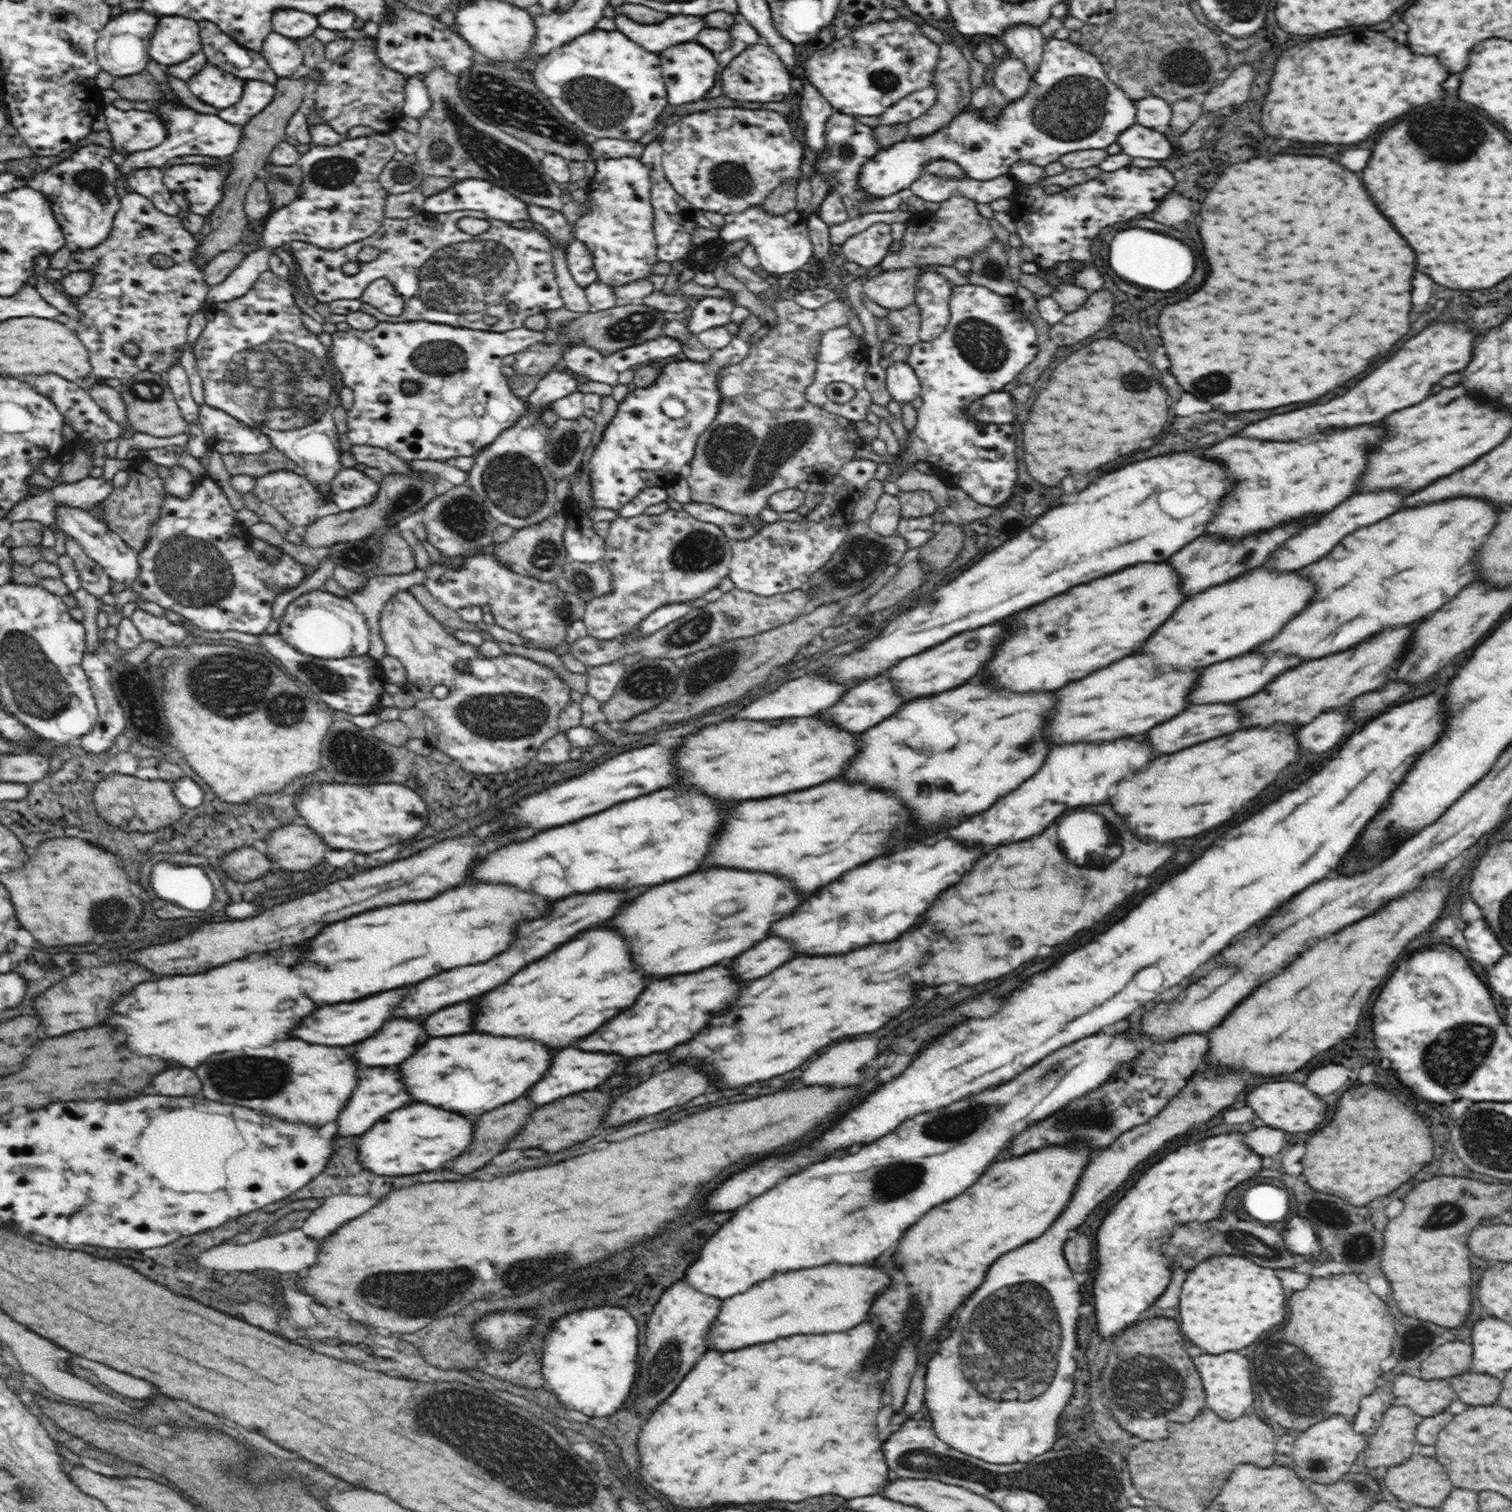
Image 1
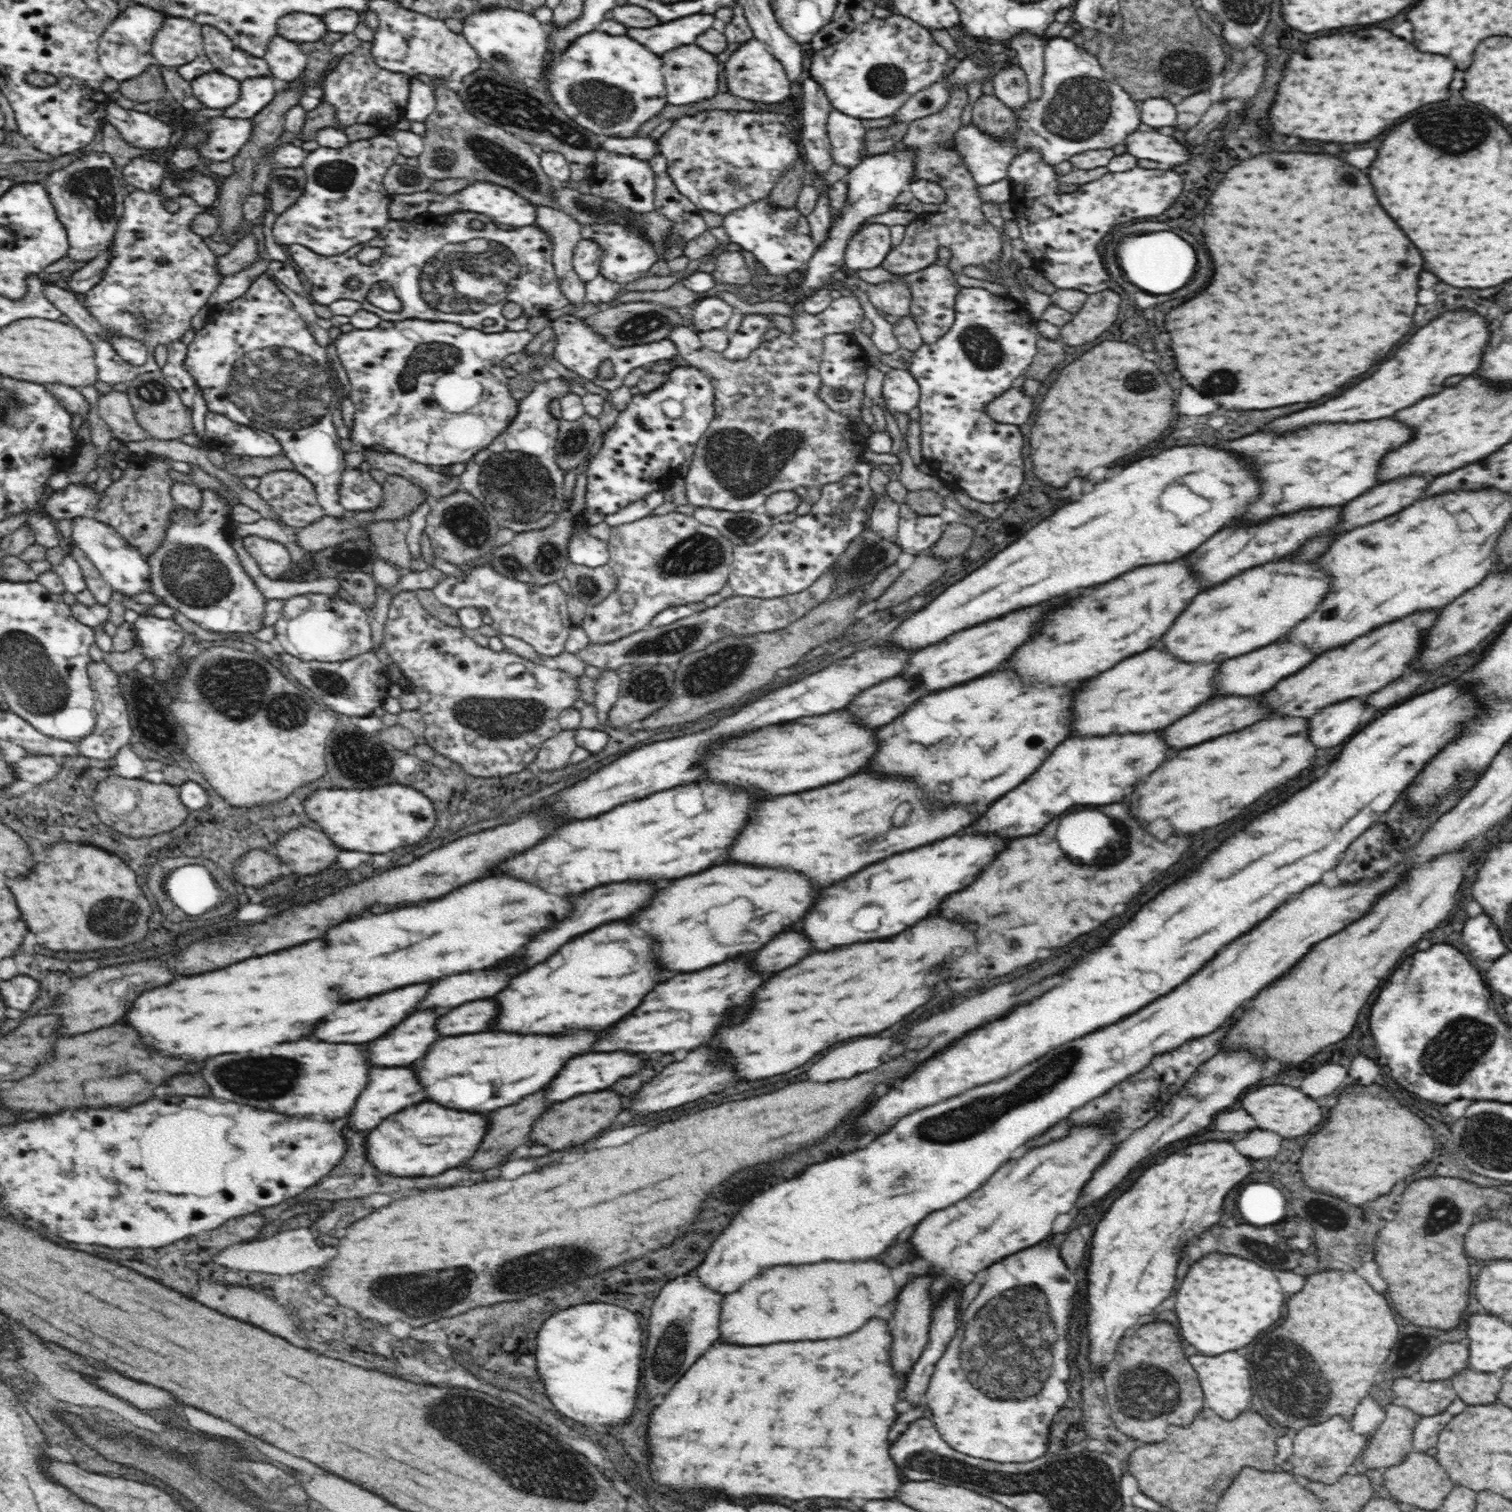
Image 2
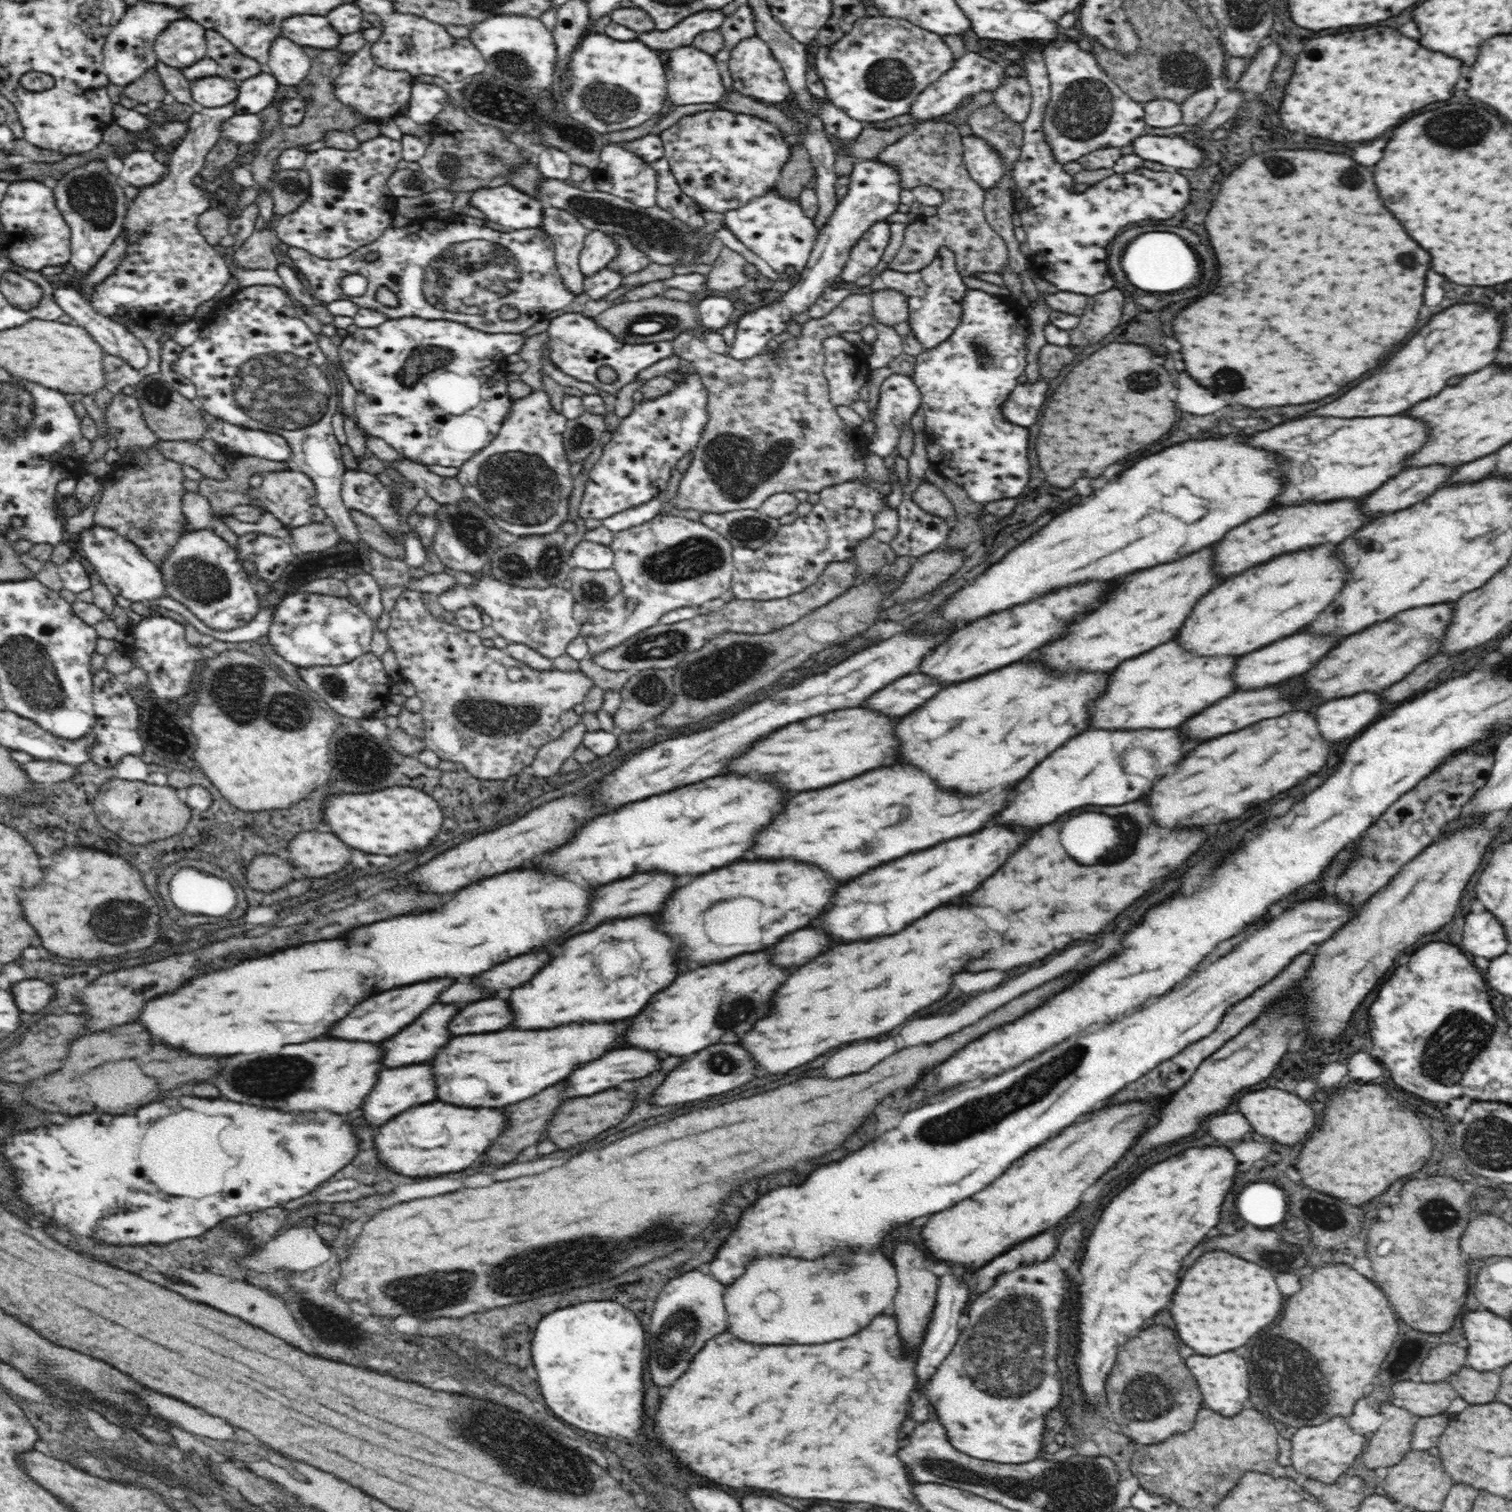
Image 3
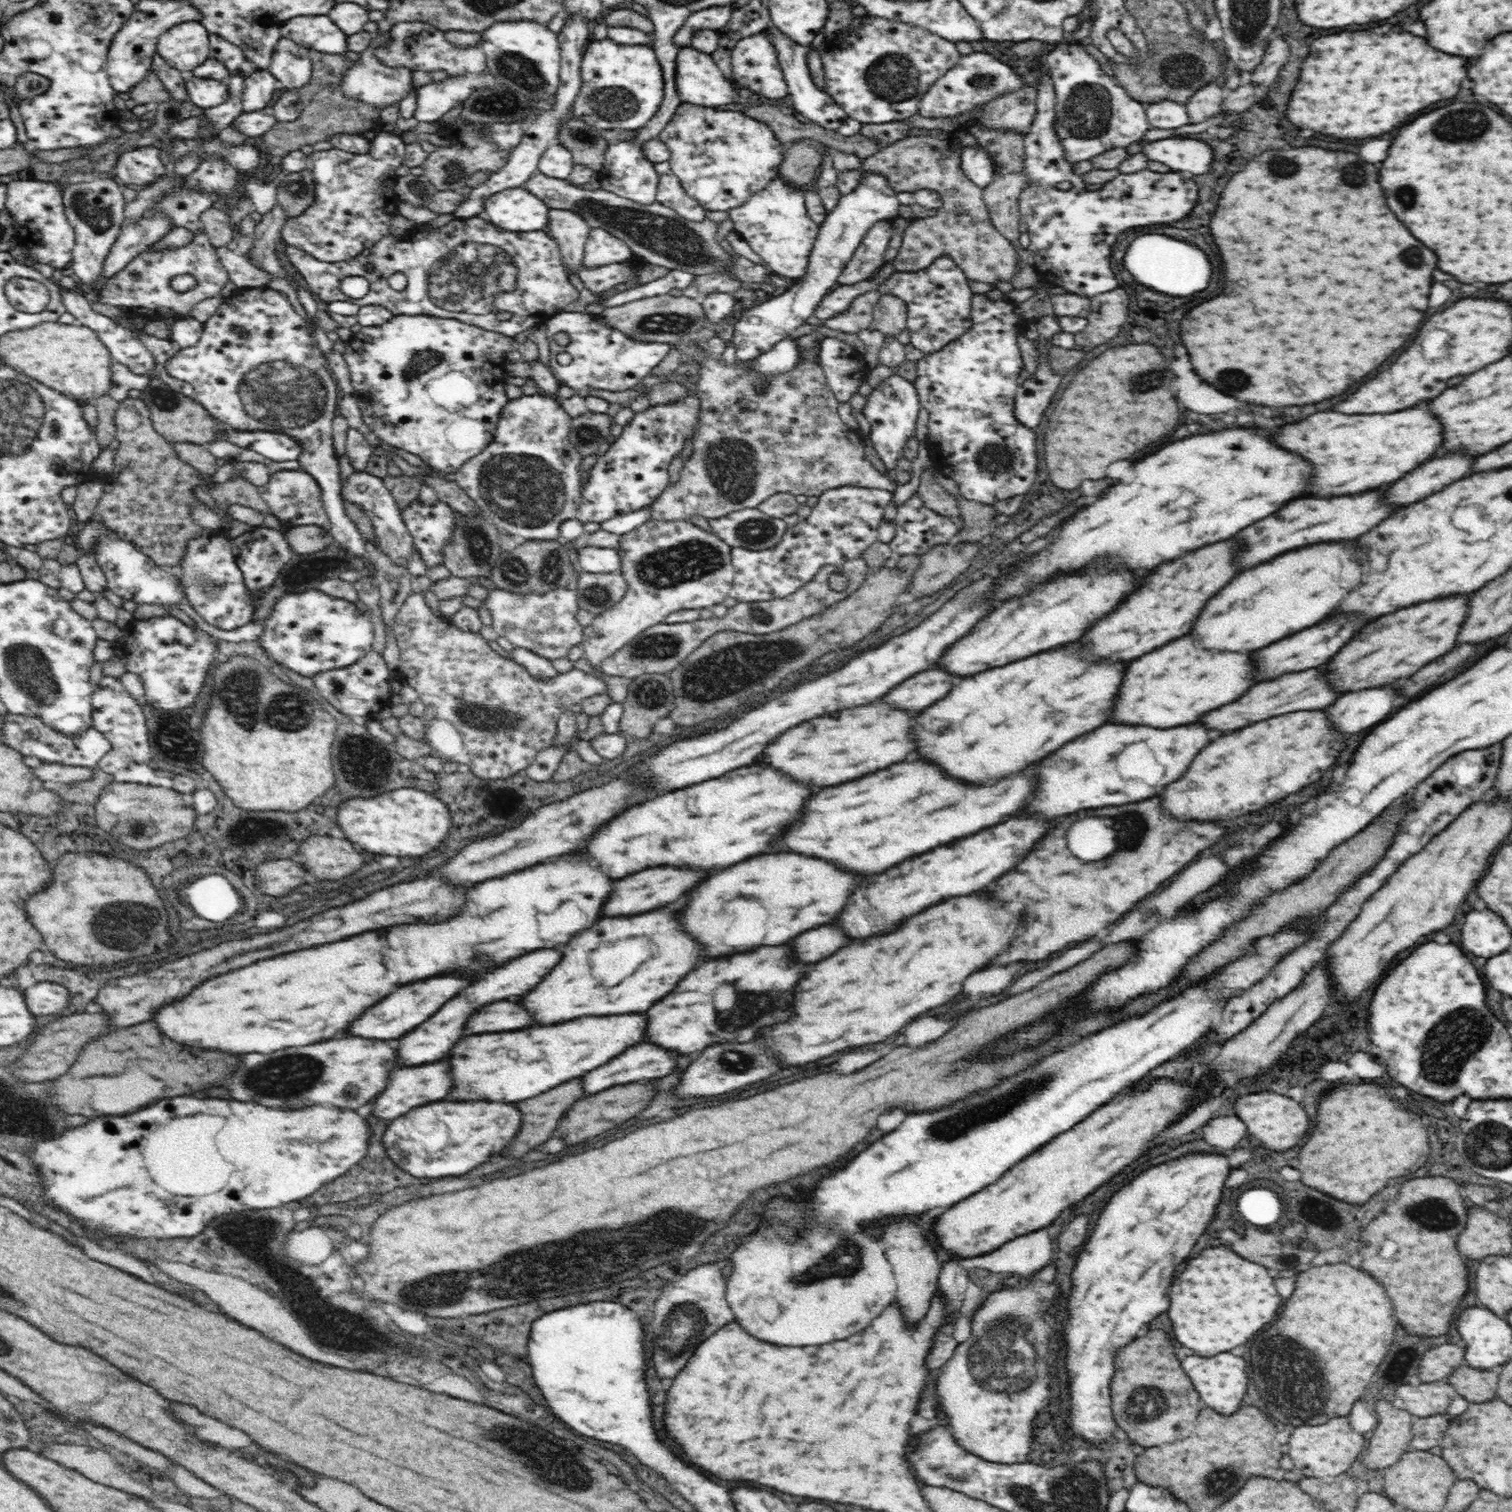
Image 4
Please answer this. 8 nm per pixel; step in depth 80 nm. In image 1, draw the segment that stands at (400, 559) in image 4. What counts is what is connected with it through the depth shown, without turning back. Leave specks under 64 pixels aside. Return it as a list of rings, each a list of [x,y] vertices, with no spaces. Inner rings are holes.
[[[354,467],[342,468],[333,478],[332,499],[342,512],[368,506],[377,498],[379,484]]]

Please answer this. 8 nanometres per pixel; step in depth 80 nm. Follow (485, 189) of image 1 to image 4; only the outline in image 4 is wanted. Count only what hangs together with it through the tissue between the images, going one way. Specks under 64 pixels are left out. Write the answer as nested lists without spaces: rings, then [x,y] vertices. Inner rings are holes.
[[[522,187],[496,192],[482,207],[488,214],[486,220],[506,231],[545,231],[549,224],[549,206]]]

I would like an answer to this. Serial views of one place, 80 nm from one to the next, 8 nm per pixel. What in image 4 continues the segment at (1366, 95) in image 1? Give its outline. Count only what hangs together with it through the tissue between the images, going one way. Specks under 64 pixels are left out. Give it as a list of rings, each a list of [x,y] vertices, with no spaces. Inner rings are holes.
[[[1384,24],[1372,30],[1340,32],[1322,36],[1312,42],[1310,54],[1306,56],[1300,80],[1290,96],[1286,116],[1296,128],[1310,128],[1320,134],[1336,138],[1372,138],[1406,124],[1422,108],[1452,98],[1460,92],[1460,82],[1466,78],[1468,58],[1450,56],[1428,46],[1420,36],[1404,32],[1400,26]]]

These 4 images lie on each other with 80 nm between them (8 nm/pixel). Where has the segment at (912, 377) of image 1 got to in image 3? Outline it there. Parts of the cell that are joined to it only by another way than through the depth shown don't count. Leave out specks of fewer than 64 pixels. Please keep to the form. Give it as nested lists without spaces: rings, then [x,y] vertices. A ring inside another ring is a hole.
[[[893,373],[884,379],[880,386],[880,402],[872,421],[876,422],[874,434],[868,438],[868,451],[878,456],[890,456],[898,444],[900,428],[910,422],[912,414],[921,408],[921,392],[916,383],[908,375]]]

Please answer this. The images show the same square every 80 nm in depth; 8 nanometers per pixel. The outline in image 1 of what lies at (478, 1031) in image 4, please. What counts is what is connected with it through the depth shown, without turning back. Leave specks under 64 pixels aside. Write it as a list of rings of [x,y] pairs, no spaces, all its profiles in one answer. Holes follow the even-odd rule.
[[[456,1004],[426,1018],[426,1032],[444,1038],[430,1038],[422,1050],[418,1048],[414,1058],[398,1066],[416,1102],[432,1102],[450,1112],[478,1116],[520,1098],[546,1074],[554,1056],[552,1050],[534,1040],[464,1034],[472,1032],[472,1012],[474,1004]]]

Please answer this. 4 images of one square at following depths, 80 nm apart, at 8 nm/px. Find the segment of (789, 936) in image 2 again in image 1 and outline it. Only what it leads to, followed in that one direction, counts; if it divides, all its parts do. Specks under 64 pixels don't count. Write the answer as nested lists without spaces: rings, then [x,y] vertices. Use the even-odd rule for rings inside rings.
[[[766,938],[750,948],[750,952],[742,952],[742,956],[736,956],[728,968],[738,980],[756,980],[792,958],[794,952],[790,942],[780,938]]]

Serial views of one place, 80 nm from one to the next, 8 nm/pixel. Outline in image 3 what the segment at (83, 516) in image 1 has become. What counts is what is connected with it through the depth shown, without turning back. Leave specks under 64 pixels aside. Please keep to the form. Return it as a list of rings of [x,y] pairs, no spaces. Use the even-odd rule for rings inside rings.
[[[95,523],[78,532],[77,536],[80,548],[86,554],[85,558],[95,568],[101,582],[113,596],[119,595],[132,602],[143,602],[167,596],[165,592],[167,587],[157,566],[143,556],[140,549],[126,536]]]

